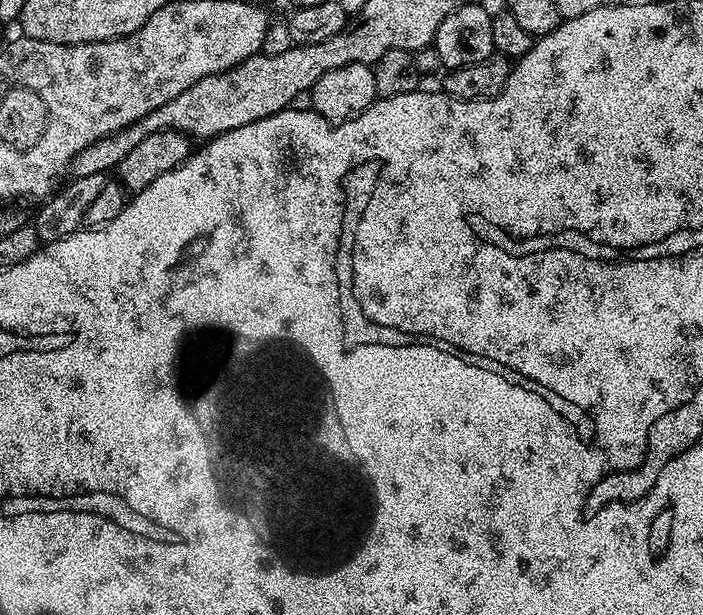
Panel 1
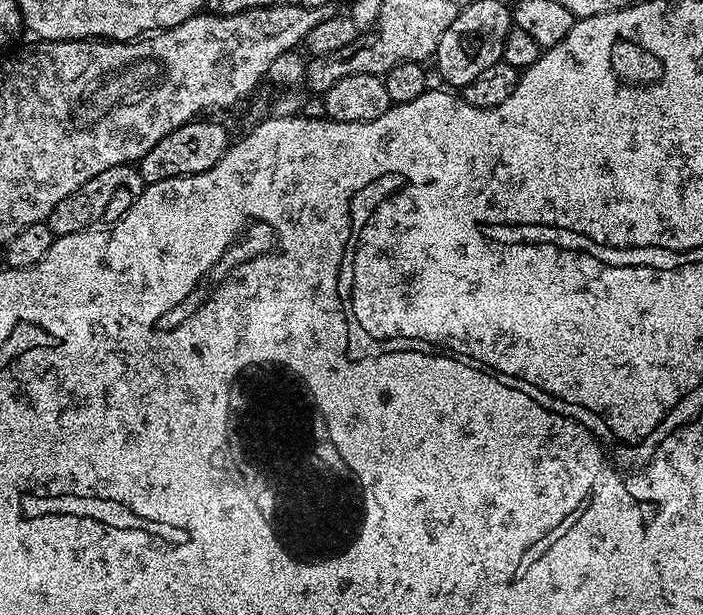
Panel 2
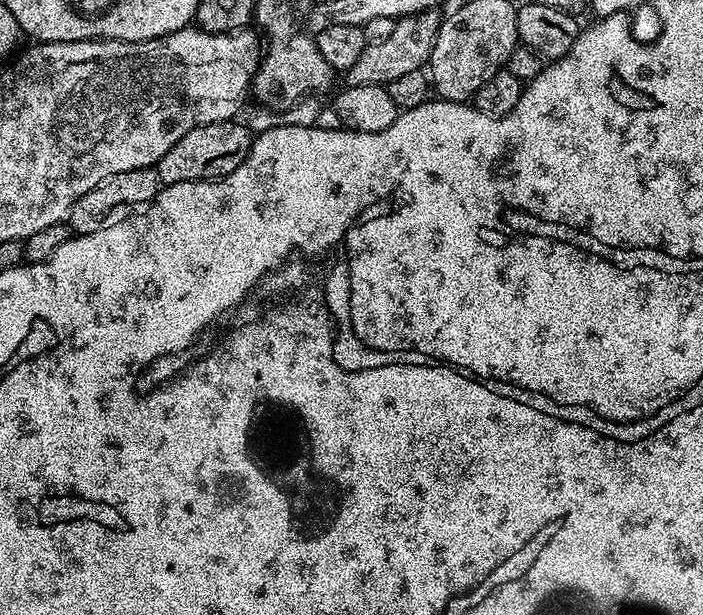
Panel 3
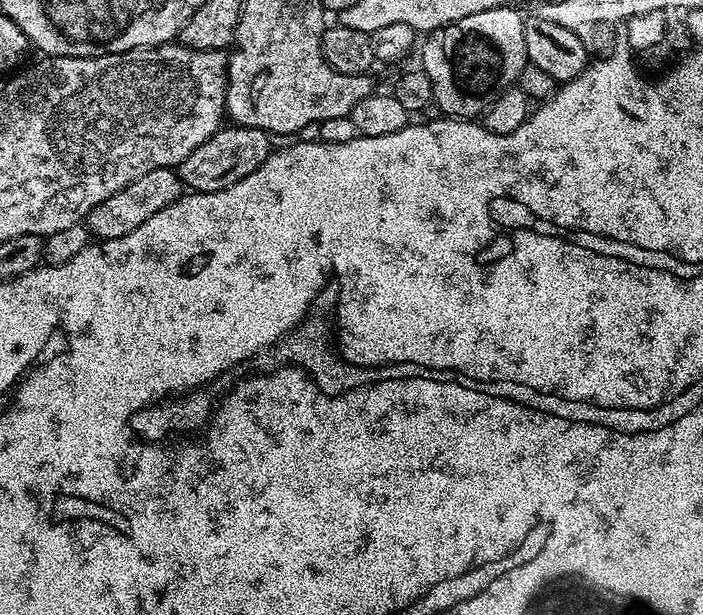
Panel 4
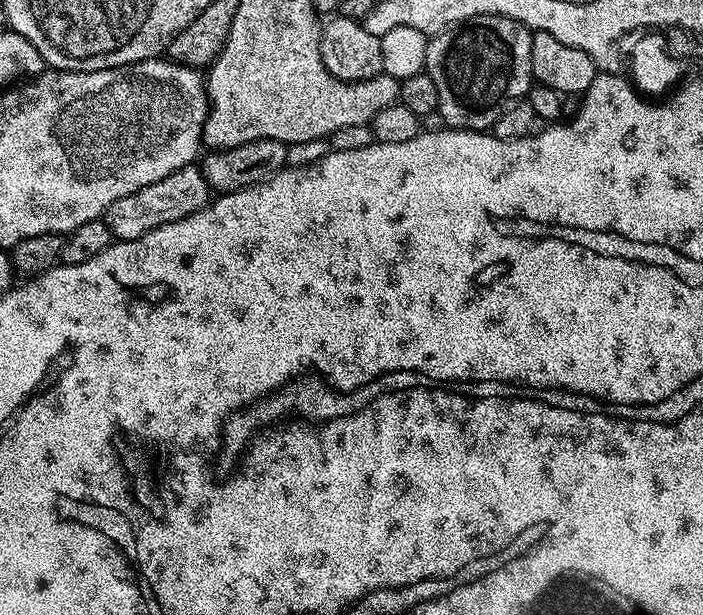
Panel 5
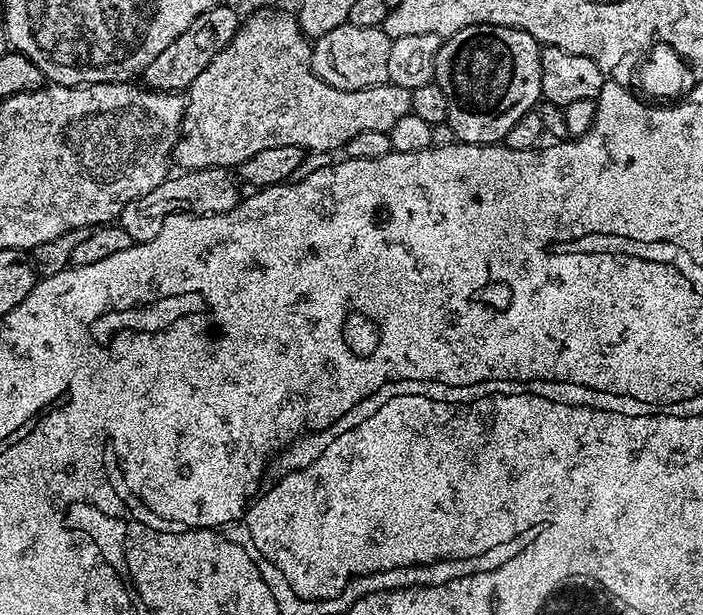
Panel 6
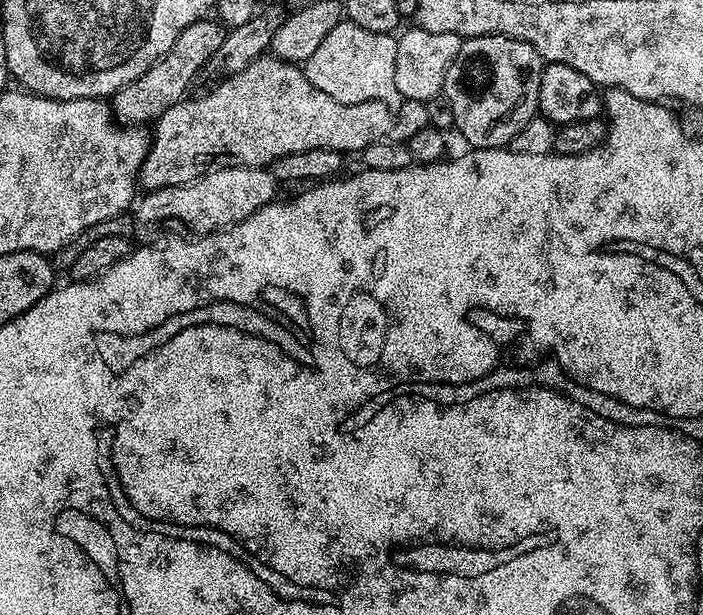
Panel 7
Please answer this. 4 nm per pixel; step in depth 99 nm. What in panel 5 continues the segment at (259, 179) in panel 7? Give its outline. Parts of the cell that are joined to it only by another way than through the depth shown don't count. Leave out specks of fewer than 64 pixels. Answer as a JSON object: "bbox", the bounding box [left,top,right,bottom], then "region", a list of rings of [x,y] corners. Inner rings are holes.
{"bbox":[102,166,210,241],"region":[[[189,166],[182,170],[174,170],[174,174],[166,174],[162,182],[154,182],[150,186],[142,186],[134,194],[126,194],[126,198],[118,198],[114,206],[104,211],[102,219],[117,241],[137,240],[150,230],[163,224],[178,222],[210,202],[210,185],[199,167]]]}

